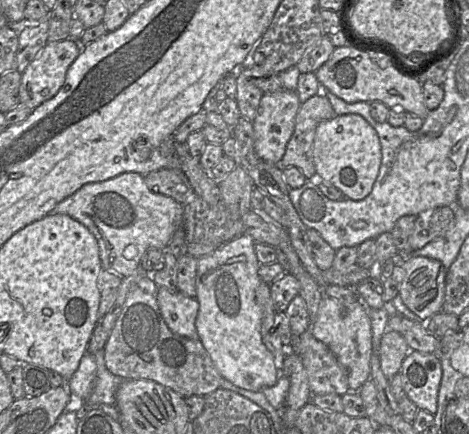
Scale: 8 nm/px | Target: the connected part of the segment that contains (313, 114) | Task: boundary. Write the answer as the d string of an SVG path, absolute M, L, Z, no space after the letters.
M318 93L300 105L295 117L293 134L287 143L286 151L279 168L299 168L307 179L316 174L313 160L313 141L316 127L322 121L336 116L325 93Z

